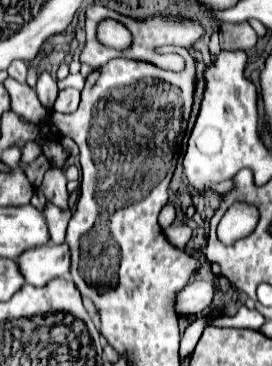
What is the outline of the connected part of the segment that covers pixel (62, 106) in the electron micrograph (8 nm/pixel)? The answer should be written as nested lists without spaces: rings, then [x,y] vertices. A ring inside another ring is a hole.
[[[65,88],[65,90],[59,92],[55,110],[57,112],[75,112],[77,104],[79,104],[79,92],[73,90],[73,88]]]

